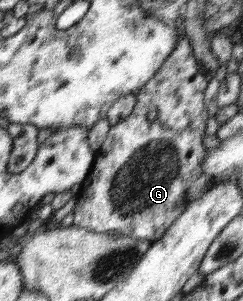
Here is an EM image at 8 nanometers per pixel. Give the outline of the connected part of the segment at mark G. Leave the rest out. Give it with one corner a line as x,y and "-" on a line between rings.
182,16
173,26
180,33
176,49
166,59
160,71
135,94
133,111
121,123
111,127
96,153
97,163
92,171
94,174
76,198
72,223
75,227
156,242
171,229
172,223
188,207
189,201
184,198
185,191
203,175
200,165
207,149
202,144
209,119
207,111
203,109
203,89
207,87
207,79
197,65
198,60
192,51
192,44
184,35

